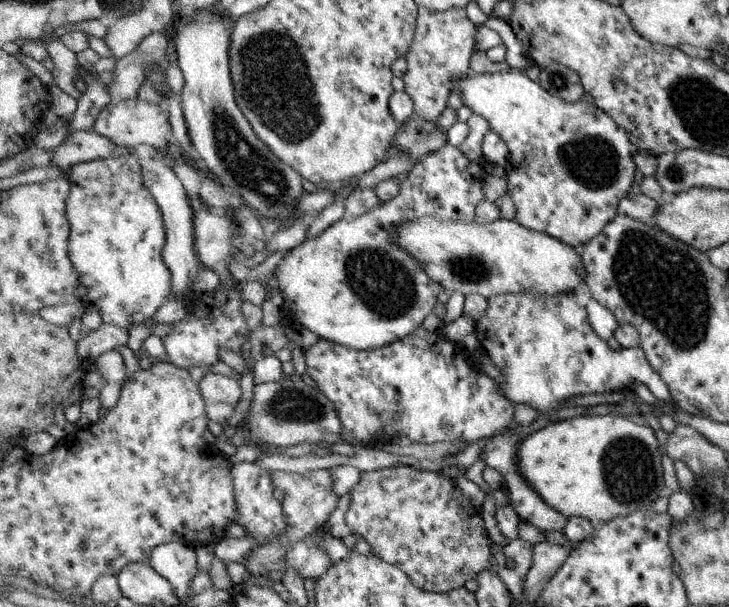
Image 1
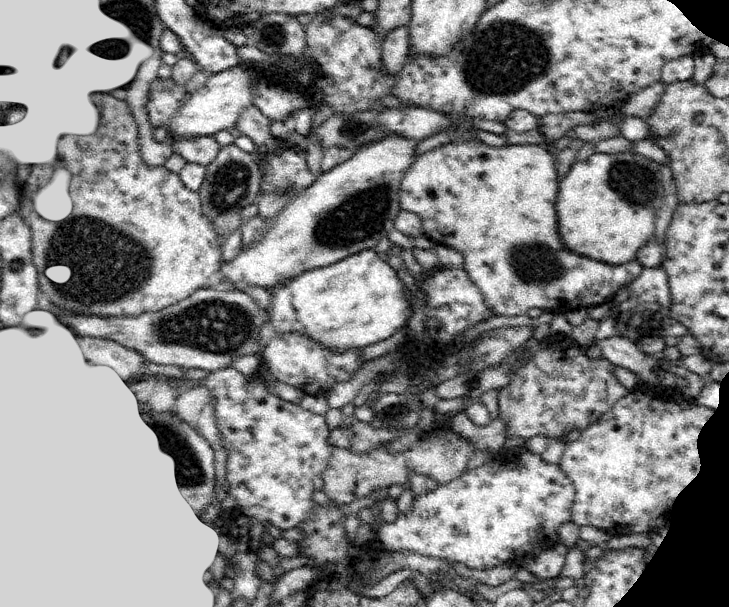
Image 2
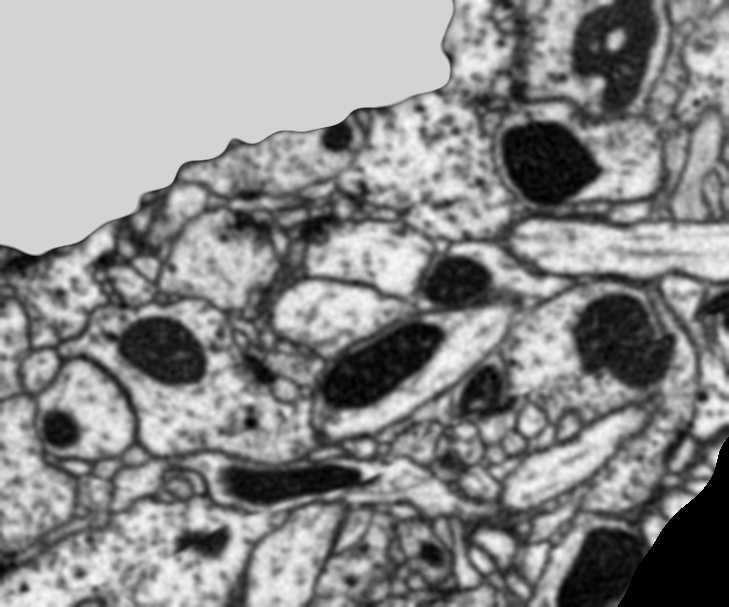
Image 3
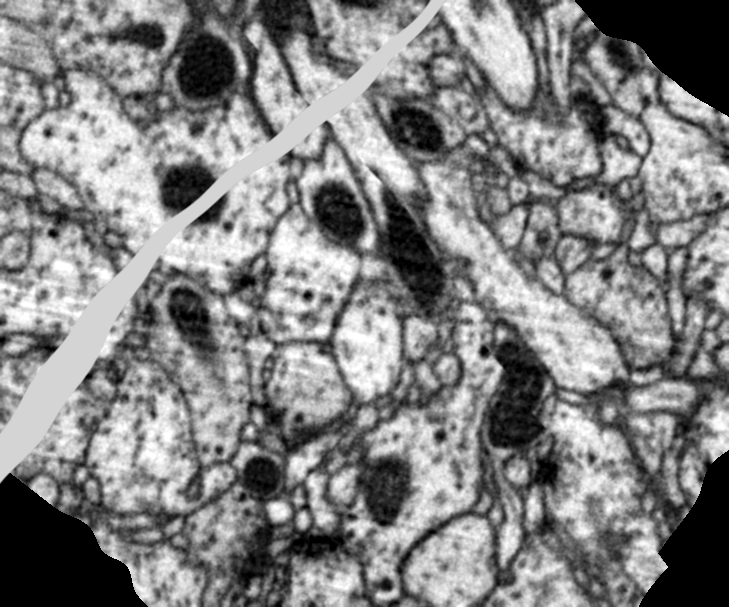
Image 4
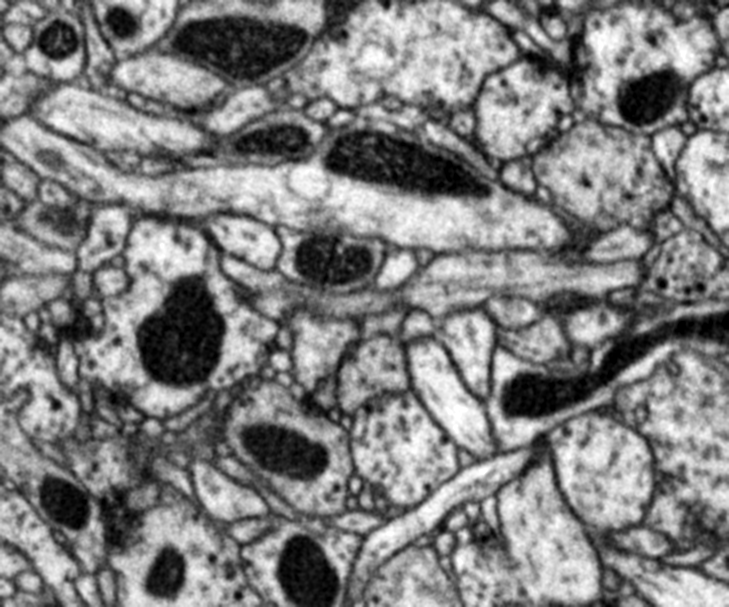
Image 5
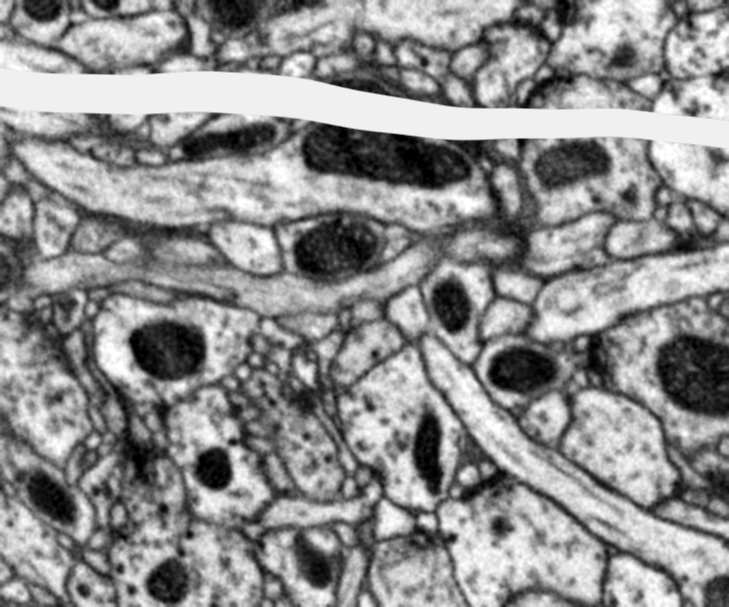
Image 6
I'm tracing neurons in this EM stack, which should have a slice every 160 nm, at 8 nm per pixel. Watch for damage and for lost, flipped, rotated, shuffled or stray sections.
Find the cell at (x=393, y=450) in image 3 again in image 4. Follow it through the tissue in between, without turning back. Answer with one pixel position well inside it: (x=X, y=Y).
(x=509, y=229)

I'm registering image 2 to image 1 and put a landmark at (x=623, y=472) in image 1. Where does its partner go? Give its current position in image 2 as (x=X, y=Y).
(x=627, y=189)

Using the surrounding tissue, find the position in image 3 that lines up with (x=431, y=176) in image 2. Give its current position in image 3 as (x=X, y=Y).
(x=265, y=439)

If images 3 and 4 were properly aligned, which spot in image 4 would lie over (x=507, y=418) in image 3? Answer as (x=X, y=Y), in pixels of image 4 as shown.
(x=470, y=148)

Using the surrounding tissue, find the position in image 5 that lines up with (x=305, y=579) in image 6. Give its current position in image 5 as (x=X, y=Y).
(x=303, y=595)

